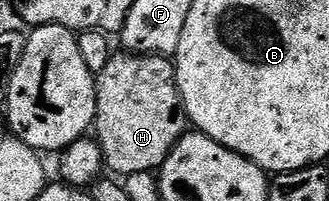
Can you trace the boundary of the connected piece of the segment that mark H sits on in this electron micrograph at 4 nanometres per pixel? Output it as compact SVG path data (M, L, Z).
M125 51L111 56L107 65L96 73L96 115L92 126L102 149L107 170L125 179L136 172L153 174L162 168L174 145L188 132L188 118L174 79L174 62L166 55L135 55Z

